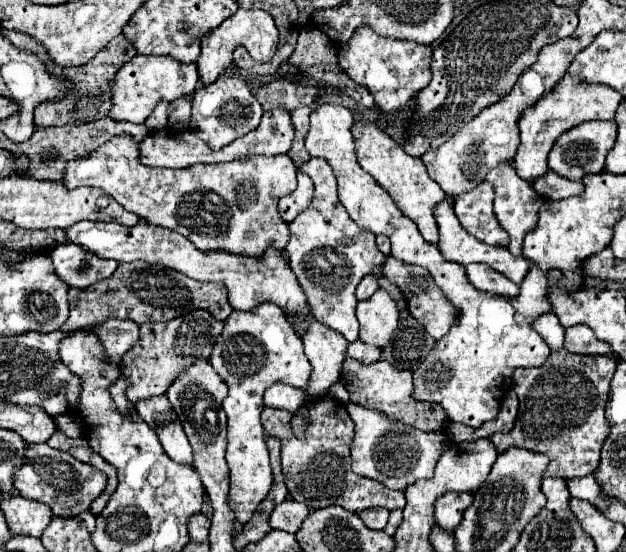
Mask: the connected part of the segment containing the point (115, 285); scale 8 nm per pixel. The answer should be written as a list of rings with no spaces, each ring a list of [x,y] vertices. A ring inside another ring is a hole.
[[[131,261],[131,263],[121,263],[119,269],[105,281],[89,285],[87,289],[75,289],[75,287],[69,289],[71,313],[67,323],[63,325],[63,331],[83,329],[93,323],[101,323],[101,319],[107,317],[131,319],[137,325],[159,323],[175,319],[177,315],[185,315],[193,307],[207,309],[221,321],[225,321],[227,315],[231,315],[233,311],[227,303],[227,291],[223,283],[201,283],[161,265]]]

